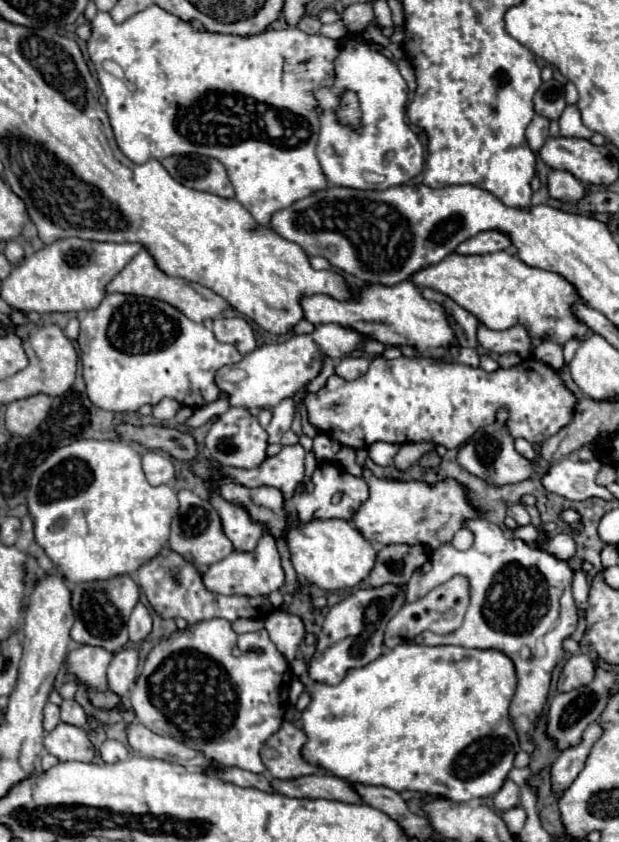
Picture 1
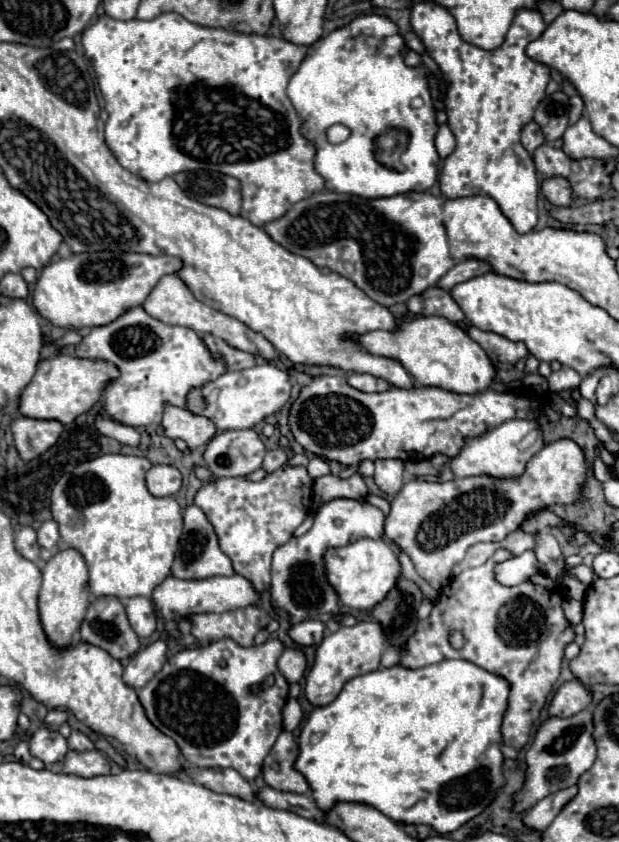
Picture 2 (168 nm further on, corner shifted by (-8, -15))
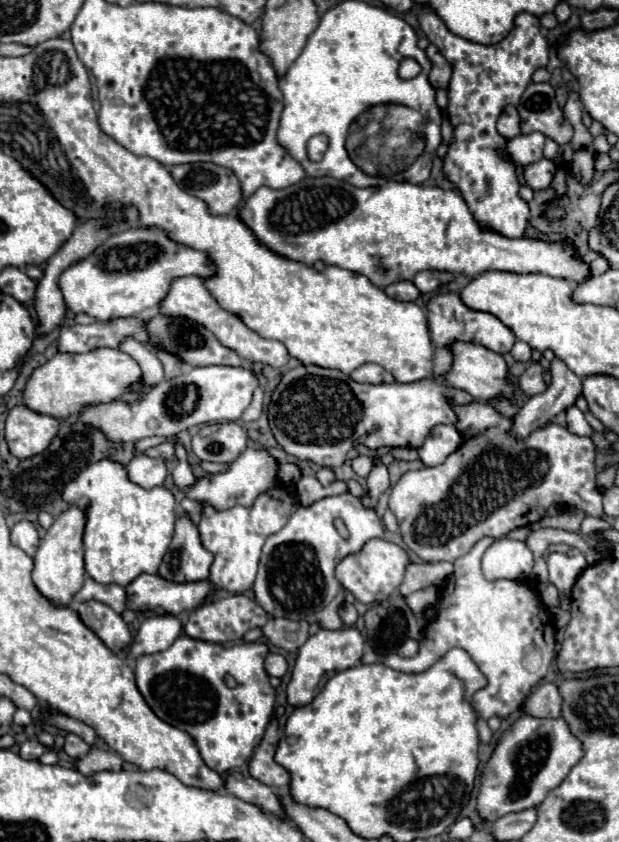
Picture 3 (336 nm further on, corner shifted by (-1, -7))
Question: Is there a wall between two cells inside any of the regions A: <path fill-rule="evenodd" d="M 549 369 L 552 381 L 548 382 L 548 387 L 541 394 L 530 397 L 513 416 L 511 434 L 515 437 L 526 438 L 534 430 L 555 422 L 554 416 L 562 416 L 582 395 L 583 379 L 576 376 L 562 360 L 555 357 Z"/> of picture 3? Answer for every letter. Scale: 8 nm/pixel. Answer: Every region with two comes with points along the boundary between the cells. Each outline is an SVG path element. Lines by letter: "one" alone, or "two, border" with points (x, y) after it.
A: one

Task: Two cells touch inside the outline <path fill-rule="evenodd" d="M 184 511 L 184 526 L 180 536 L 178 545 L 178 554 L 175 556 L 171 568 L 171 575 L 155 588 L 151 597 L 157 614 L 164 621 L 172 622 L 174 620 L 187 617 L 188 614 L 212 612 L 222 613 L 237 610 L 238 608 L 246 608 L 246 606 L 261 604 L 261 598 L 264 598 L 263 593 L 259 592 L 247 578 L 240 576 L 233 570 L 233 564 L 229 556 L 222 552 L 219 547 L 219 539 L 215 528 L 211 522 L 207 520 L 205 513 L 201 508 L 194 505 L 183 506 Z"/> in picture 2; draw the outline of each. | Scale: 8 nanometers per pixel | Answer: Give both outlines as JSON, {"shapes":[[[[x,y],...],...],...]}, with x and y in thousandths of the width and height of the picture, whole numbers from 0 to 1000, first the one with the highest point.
{"shapes":[[[[310,597],[296,601],[296,607],[297,625],[288,647],[289,654],[276,675],[276,683],[297,689],[321,689],[342,686],[342,684],[376,684],[380,682],[376,670],[370,660],[359,656],[359,651],[354,650],[347,627],[334,618],[328,606]]],[[[380,681],[376,684],[342,684],[321,689],[297,689],[273,683],[270,688],[250,698],[244,709],[254,729],[265,738],[302,733],[304,729],[342,727],[359,728],[397,722],[397,720],[422,717],[425,704],[418,703],[399,686]]]]}

